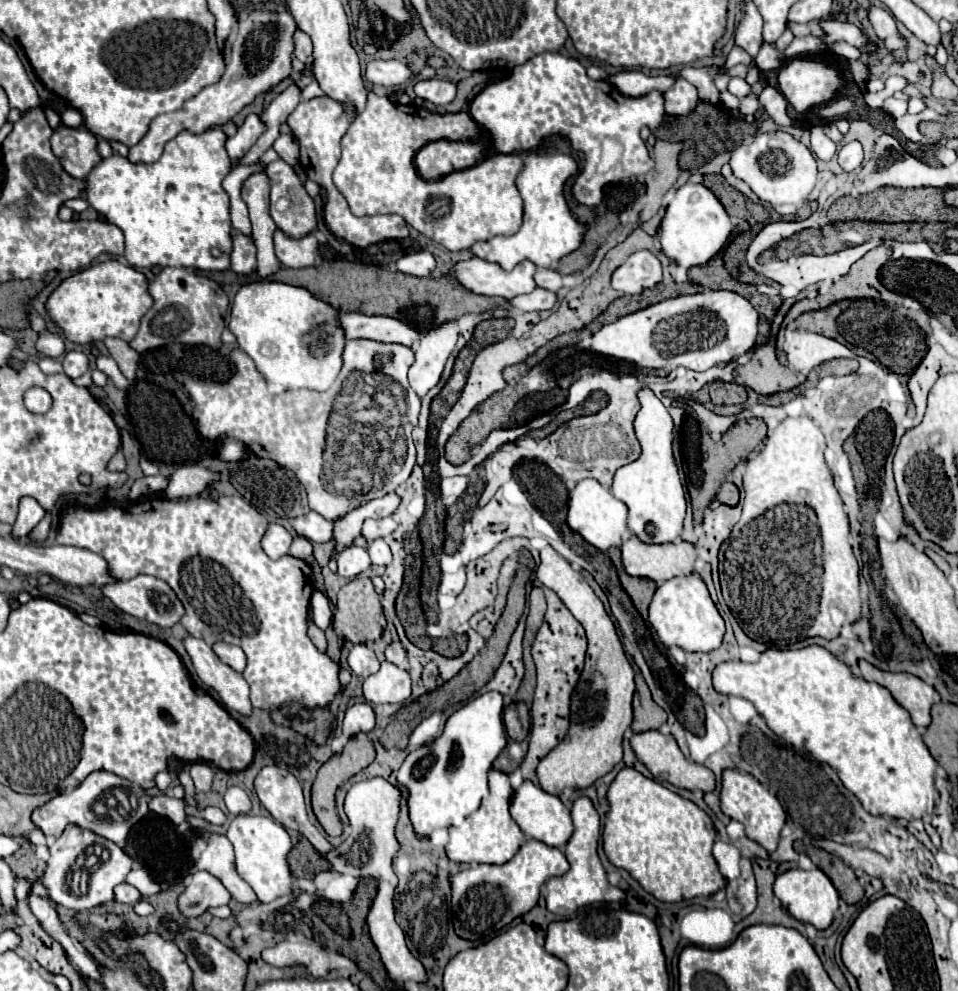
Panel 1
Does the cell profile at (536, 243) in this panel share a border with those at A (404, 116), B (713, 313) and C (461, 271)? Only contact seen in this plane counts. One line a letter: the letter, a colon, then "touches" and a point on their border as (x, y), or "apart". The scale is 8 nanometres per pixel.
A: touches (522, 209)
B: apart
C: touches (506, 269)

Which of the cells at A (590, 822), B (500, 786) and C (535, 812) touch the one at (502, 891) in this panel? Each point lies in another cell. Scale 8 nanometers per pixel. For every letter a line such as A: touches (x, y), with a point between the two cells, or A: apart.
A: touches (560, 875)
B: touches (506, 861)
C: touches (544, 843)

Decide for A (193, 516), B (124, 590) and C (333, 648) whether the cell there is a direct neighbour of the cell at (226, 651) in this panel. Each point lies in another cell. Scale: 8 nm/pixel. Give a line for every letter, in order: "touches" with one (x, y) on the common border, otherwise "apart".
A: touches (239, 647)
B: apart
C: apart

